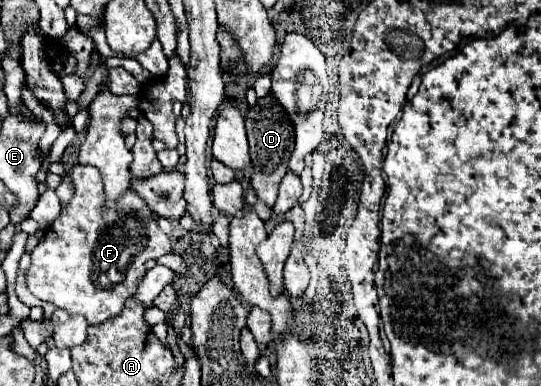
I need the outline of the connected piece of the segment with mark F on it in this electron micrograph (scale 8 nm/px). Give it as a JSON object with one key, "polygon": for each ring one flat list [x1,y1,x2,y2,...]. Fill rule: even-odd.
{"polygon":[[75,166,67,174,75,182,75,196,67,206,63,206,59,218,47,228,43,242,31,252,27,288,39,300,51,302,57,308,67,310,71,316,81,314,89,324,101,324,123,310,125,300,135,294,135,286,145,274,145,262,169,254,171,242,165,232,159,230,155,214,143,204,139,196,135,196,135,192,129,190,115,208,103,208,103,184,99,172,93,166]]}

